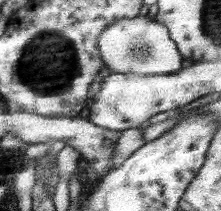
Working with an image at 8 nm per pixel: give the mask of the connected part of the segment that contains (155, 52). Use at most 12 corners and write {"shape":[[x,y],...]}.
{"shape":[[135,16],[99,37],[114,73],[167,75],[187,65],[166,25]]}

